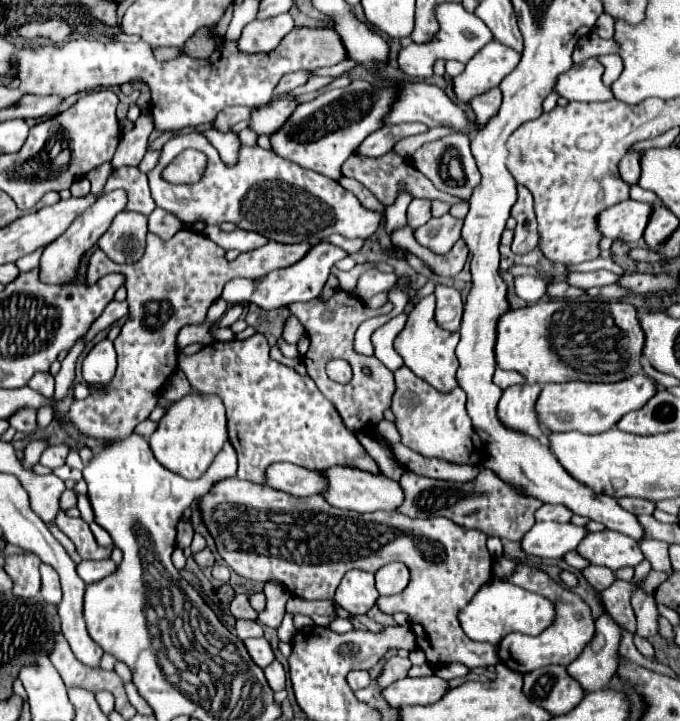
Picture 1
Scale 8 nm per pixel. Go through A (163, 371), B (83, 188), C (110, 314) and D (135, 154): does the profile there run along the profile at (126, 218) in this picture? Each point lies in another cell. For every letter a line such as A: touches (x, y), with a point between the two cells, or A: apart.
A: touches (124, 263)
B: apart
C: apart
D: apart

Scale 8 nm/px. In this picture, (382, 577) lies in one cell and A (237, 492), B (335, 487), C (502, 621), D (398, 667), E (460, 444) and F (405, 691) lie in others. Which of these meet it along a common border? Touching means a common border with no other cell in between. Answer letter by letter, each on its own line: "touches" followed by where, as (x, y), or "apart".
A: touches (409, 576)
B: apart
C: apart
D: apart
E: apart
F: apart

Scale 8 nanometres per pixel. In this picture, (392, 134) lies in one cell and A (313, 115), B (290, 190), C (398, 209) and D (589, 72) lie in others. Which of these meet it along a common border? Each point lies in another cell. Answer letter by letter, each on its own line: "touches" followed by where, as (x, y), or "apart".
A: touches (364, 139)
B: apart
C: apart
D: apart

